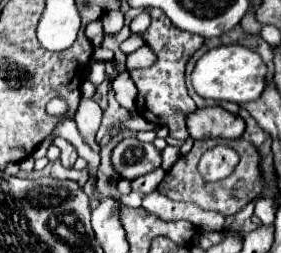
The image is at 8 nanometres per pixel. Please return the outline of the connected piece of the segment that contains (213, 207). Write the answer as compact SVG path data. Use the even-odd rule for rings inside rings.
M205 139L205 141L195 141L193 149L187 153L187 155L181 155L179 161L167 171L165 179L161 181L159 189L163 195L167 195L169 199L175 199L175 201L189 201L189 203L195 203L203 209L209 209L209 211L217 211L221 213L223 217L229 217L229 215L235 215L239 213L239 209L243 209L247 203L255 201L257 197L261 197L261 191L263 191L263 173L261 173L261 153L259 149L251 143L251 141L245 141L245 139ZM215 145L227 145L227 147L233 147L241 161L237 165L237 169L231 173L231 177L223 179L223 181L217 181L217 183L207 183L201 173L197 171L197 163L201 159L201 153L205 153L207 149L213 149Z

